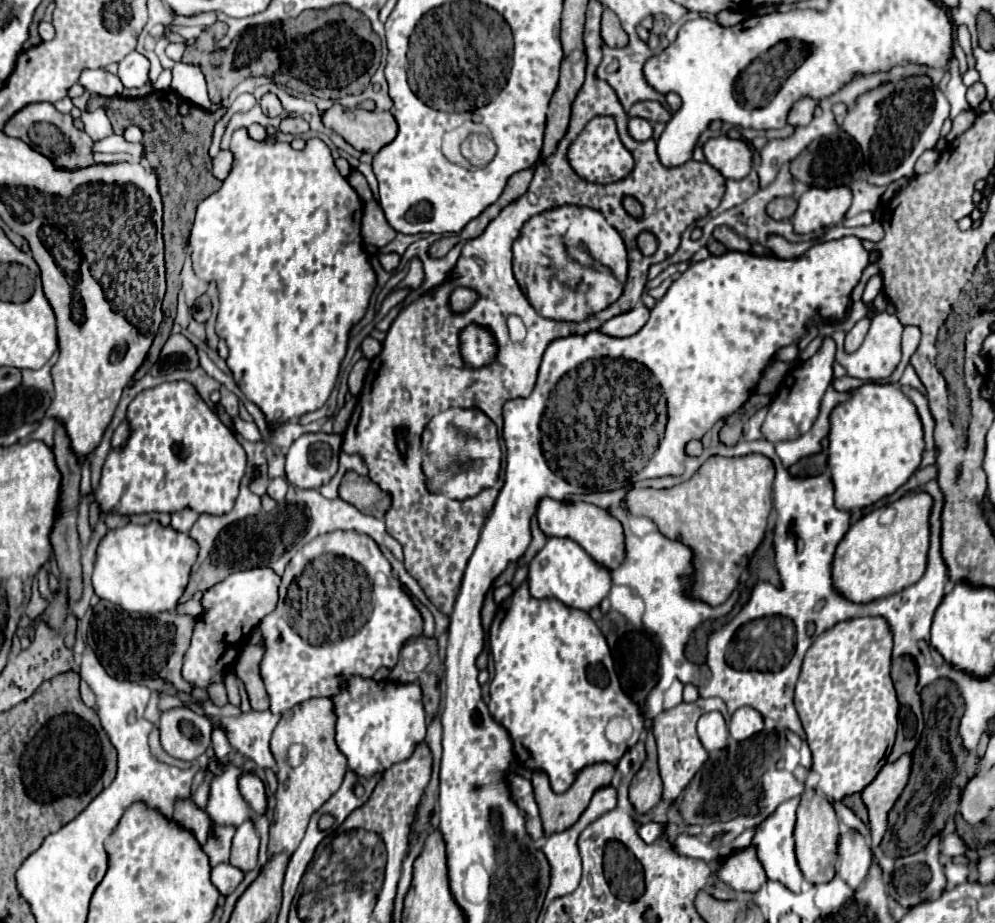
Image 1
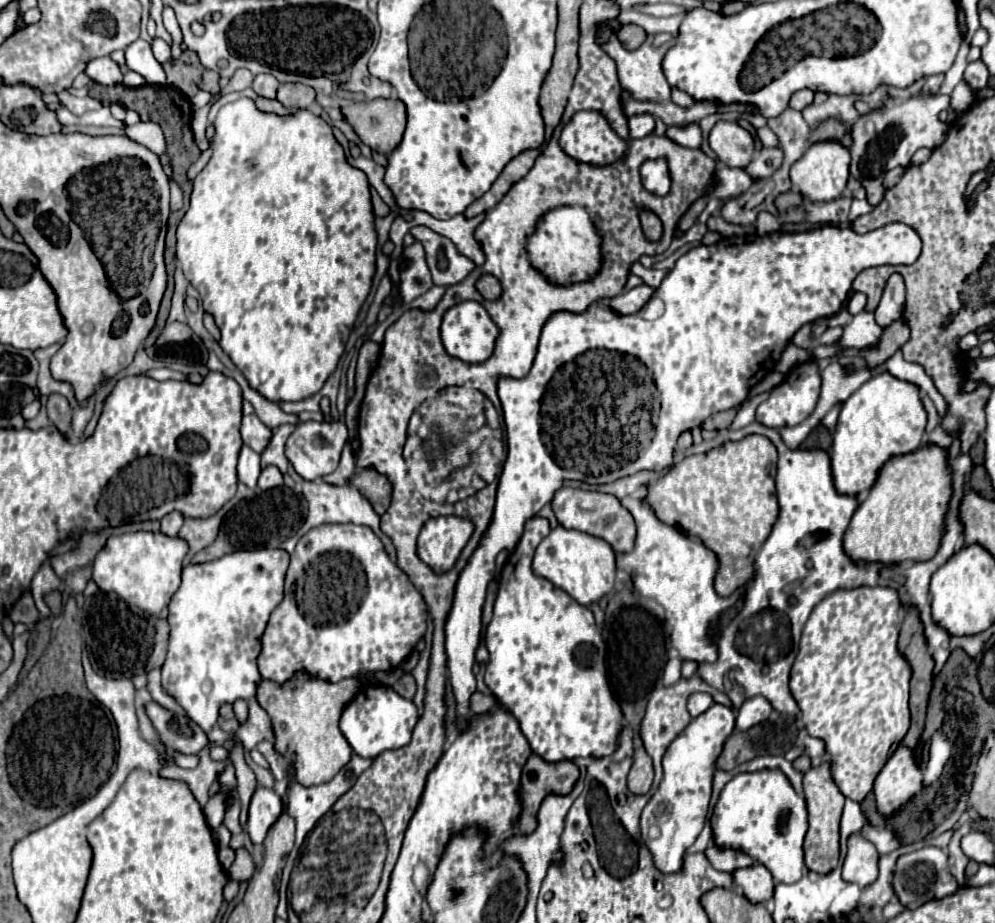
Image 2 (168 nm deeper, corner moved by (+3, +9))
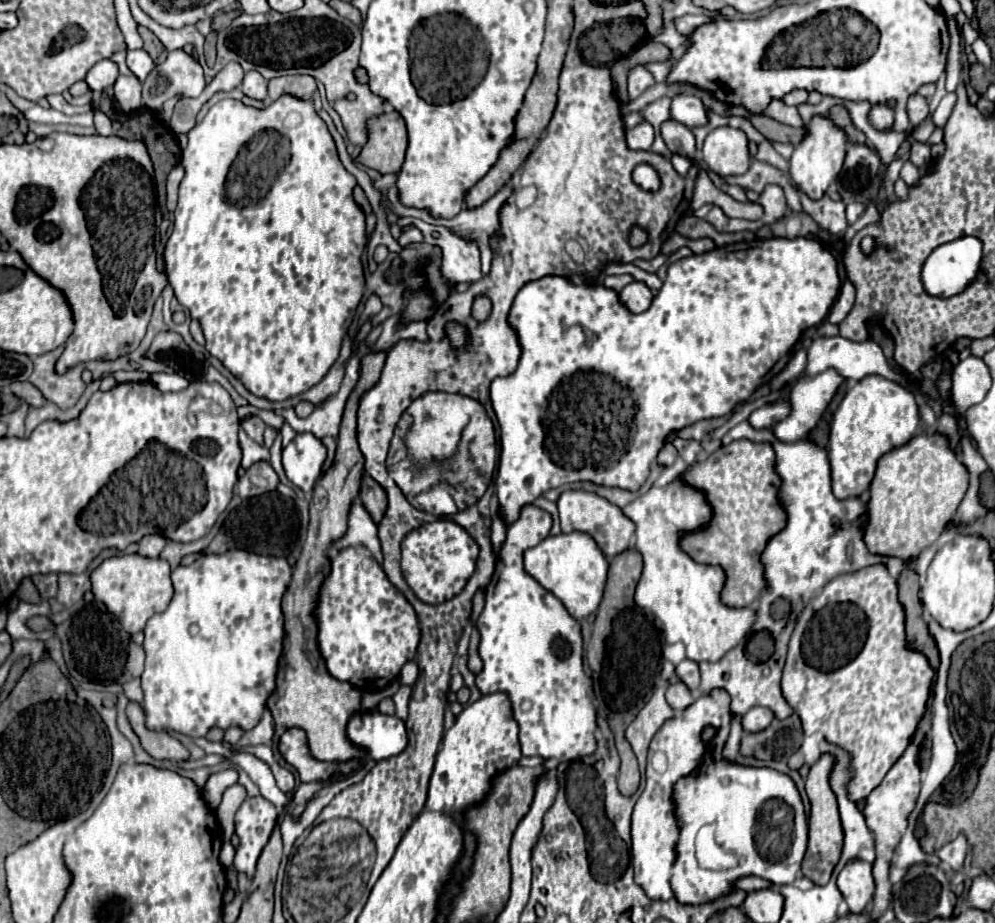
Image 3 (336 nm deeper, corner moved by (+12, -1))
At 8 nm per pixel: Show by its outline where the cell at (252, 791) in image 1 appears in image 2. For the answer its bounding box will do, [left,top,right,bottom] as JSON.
[247,786,281,844]

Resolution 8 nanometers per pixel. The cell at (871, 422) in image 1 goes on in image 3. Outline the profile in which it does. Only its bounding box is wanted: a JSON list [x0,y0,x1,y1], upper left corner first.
[828,376,920,500]

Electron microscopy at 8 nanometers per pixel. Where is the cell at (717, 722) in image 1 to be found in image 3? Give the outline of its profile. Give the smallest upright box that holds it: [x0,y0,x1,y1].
[666,680,694,712]

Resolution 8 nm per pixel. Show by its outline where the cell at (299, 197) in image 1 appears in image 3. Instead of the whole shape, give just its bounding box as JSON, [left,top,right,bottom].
[164,94,368,402]

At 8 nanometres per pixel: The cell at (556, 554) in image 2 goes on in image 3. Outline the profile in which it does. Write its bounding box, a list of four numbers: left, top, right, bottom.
[524,532,608,620]

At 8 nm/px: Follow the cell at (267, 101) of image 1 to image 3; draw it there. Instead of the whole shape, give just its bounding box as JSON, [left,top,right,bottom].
[240,70,268,100]

